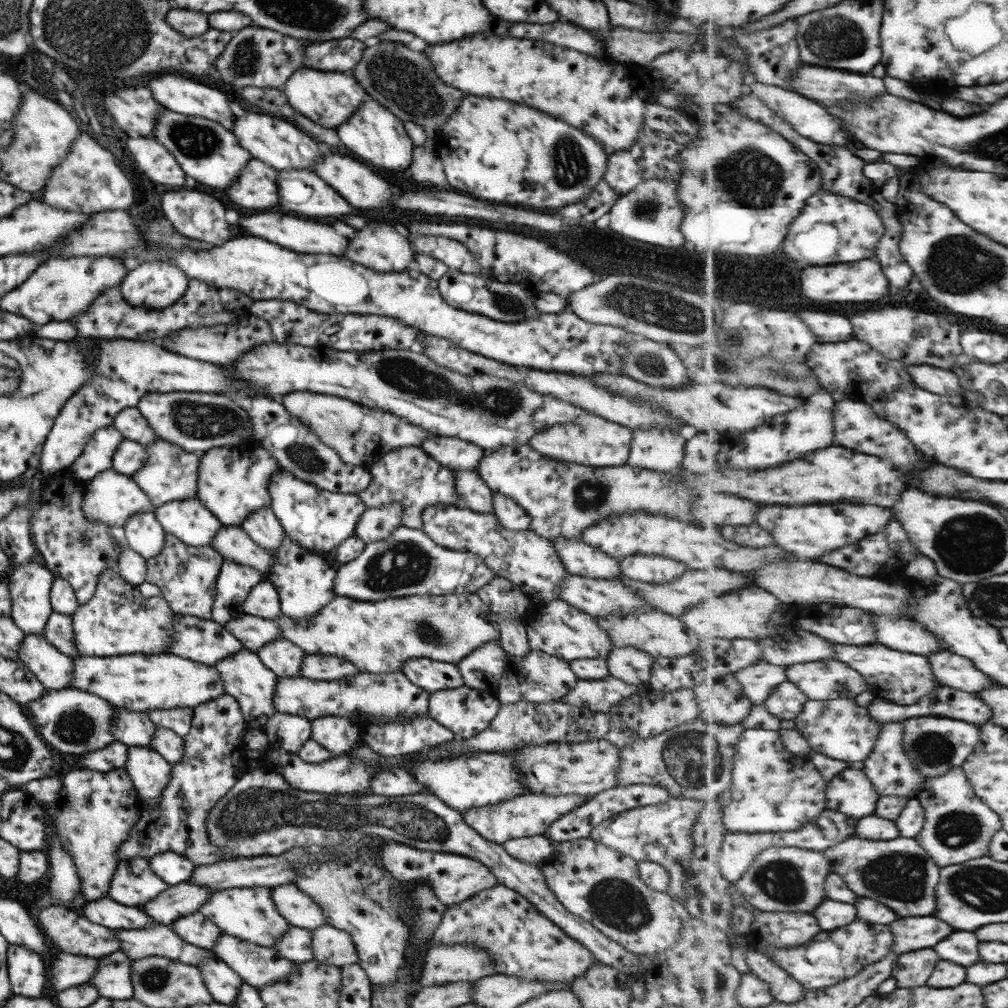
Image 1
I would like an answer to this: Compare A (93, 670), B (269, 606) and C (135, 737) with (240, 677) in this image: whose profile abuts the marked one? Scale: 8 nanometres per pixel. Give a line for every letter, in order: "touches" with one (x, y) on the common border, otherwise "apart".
A: touches (219, 678)
B: apart
C: apart

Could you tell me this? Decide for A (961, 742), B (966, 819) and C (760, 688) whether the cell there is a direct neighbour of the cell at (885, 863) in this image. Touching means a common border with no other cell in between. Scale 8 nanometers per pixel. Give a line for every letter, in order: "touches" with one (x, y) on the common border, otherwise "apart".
A: apart
B: touches (928, 852)
C: apart

